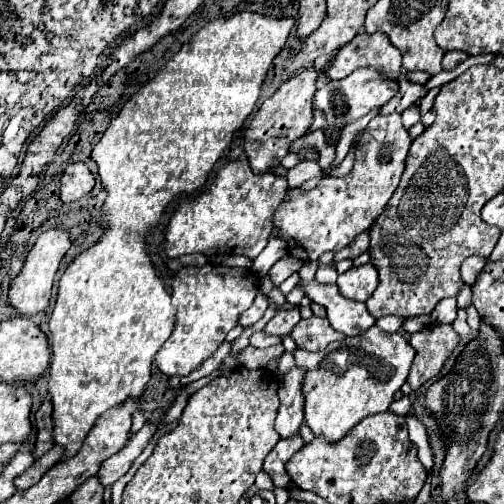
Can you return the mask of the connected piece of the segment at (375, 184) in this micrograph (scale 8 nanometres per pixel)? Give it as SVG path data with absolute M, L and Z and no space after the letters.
M399 113L377 115L353 139L355 165L353 165L349 175L345 175L345 177L325 177L311 191L301 191L301 187L295 187L295 189L289 187L283 203L273 213L273 229L277 229L279 237L287 243L289 255L297 257L301 261L317 261L325 251L339 251L339 249L347 247L359 233L367 231L373 225L373 221L377 219L377 215L385 209L385 205L389 203L393 191L399 185L411 141L413 139L409 137L407 129L403 127Z

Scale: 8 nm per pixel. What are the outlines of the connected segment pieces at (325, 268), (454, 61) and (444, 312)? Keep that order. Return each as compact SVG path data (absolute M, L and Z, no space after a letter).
M327 263L327 265L319 265L317 269L317 281L319 283L335 283L337 281L337 271L335 271L335 263Z
M447 51L445 57L443 57L443 69L449 71L449 69L457 67L459 63L463 63L467 57L469 57L469 55L463 53L463 51Z
M447 299L447 301L441 301L433 309L431 321L433 323L453 323L455 321L455 315L457 315L457 301L455 299Z

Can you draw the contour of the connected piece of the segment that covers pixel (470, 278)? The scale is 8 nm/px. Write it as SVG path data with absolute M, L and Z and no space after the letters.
M469 257L469 259L461 265L461 277L463 277L463 281L465 281L467 285L473 285L473 283L477 281L479 271L485 267L485 263L487 263L487 261L483 261L483 259L479 259L479 257Z

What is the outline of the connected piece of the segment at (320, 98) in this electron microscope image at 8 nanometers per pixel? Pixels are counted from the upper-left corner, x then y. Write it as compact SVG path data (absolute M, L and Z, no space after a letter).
M363 67L363 69L353 71L345 79L327 81L323 87L319 87L315 97L313 97L313 107L321 109L329 123L347 125L347 123L353 123L355 119L367 115L371 109L383 107L397 93L397 89L399 89L397 81L391 81L389 77L383 77L383 73L379 73L373 67Z

